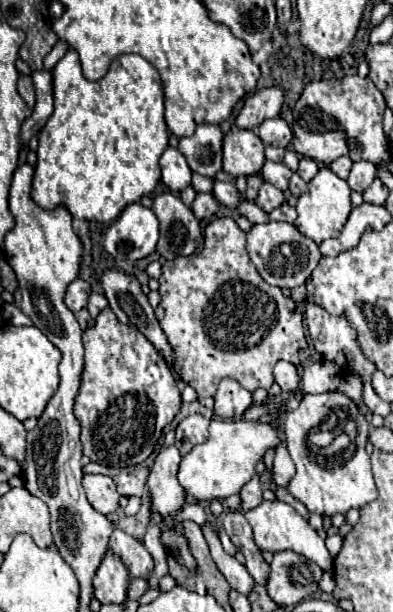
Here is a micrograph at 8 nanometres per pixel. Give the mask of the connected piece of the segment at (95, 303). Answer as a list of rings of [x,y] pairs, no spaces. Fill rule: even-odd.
[[[92,293],[92,295],[88,297],[88,307],[86,307],[86,309],[90,311],[92,317],[98,317],[98,313],[100,313],[104,307],[108,307],[108,301],[106,301],[104,295],[100,295],[100,293]]]

